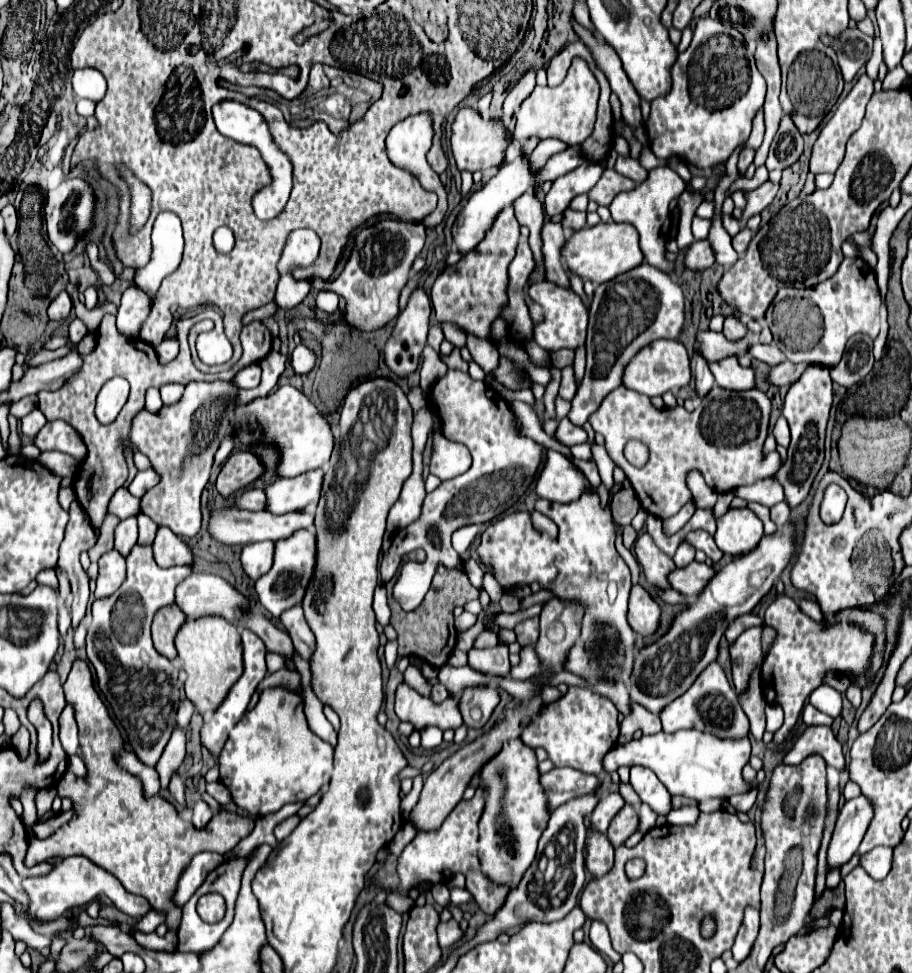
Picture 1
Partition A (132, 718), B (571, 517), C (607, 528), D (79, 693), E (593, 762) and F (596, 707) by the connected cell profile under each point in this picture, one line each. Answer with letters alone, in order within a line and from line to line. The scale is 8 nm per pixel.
A
B C
D
E F

